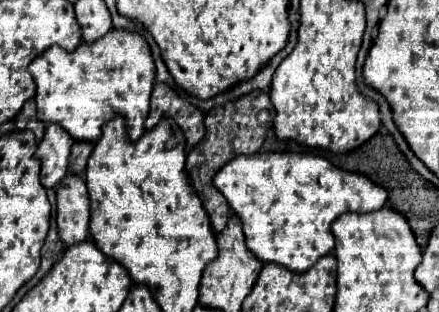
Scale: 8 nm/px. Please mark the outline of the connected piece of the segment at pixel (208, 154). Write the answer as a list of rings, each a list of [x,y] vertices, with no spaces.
[[[255,89],[235,101],[227,101],[225,105],[211,109],[205,115],[205,127],[207,127],[205,139],[201,139],[201,143],[197,143],[187,155],[187,171],[191,175],[191,183],[193,183],[195,191],[201,195],[205,209],[209,211],[215,233],[223,231],[223,227],[231,215],[231,207],[229,207],[227,199],[221,195],[221,191],[213,185],[213,177],[235,155],[241,155],[241,153],[253,155],[261,149],[261,145],[267,137],[267,129],[269,129],[269,125],[263,125],[257,121],[257,113],[261,109],[273,109],[267,91],[261,91],[261,89]]]

